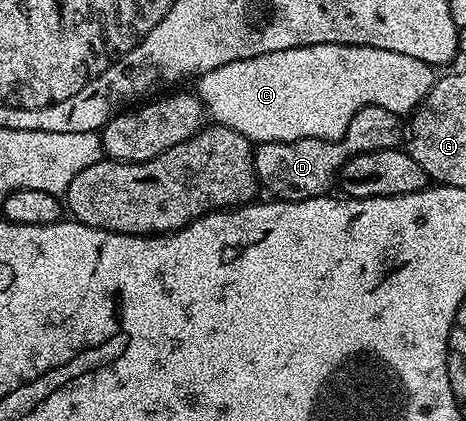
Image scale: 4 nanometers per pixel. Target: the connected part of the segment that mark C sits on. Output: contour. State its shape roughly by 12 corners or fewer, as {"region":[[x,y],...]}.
{"region":[[364,44],[273,50],[198,77],[256,145],[414,113],[432,65]]}

